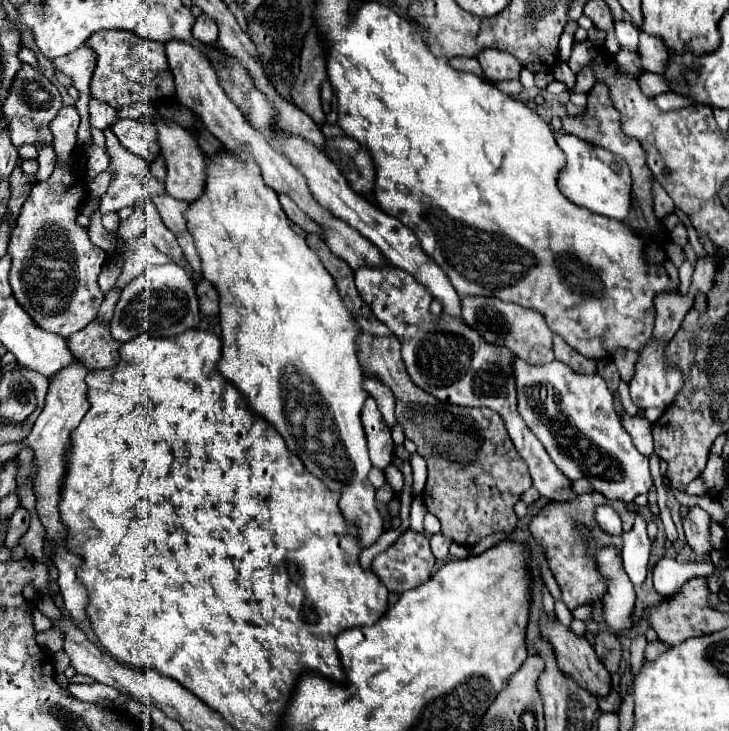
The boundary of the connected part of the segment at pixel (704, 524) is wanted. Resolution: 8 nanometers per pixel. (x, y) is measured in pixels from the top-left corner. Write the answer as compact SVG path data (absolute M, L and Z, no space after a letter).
M691 506L687 510L687 514L683 516L683 528L685 528L685 536L689 546L697 552L697 554L705 554L711 552L711 544L709 544L709 514L705 510L701 510L699 506Z

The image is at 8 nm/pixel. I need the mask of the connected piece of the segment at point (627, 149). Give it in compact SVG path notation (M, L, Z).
M597 82L591 88L585 114L562 118L562 129L565 132L569 132L569 134L579 136L581 140L587 140L587 142L591 142L595 146L603 146L605 150L621 156L629 164L629 170L631 170L631 176L633 176L633 194L637 196L637 202L641 206L641 210L643 210L647 226L651 226L651 234L655 234L657 230L663 230L661 222L657 220L657 216L653 212L653 190L651 190L653 174L649 172L649 166L645 164L645 150L641 150L641 142L639 140L633 140L631 136L625 136L625 132L621 130L621 114L617 112L617 108L613 108L613 102L611 102L611 96L609 96L609 86L605 82Z

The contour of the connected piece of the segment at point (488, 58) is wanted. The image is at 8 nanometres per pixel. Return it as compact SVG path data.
M487 48L485 52L481 52L477 56L485 76L491 80L491 82L499 82L499 80L513 80L513 78L519 78L519 72L523 68L523 64L509 56L507 52L501 52L501 50L495 50L495 48Z

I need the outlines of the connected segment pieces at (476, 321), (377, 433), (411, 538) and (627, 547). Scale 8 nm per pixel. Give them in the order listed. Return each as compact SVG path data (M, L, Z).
M461 296L461 308L463 320L471 328L475 328L485 340L507 346L511 352L517 354L517 358L529 364L549 364L553 360L553 344L551 344L553 332L549 330L545 318L539 312L521 308L519 304L501 302L499 298L485 298L485 296Z
M369 398L363 406L361 420L365 426L367 442L369 442L369 456L373 466L384 470L392 461L393 439L390 428L385 424L381 412L373 398Z
M409 528L403 536L397 538L395 544L391 544L385 552L375 556L375 562L371 564L371 568L389 592L401 594L405 590L411 590L415 586L423 584L425 580L429 580L433 564L435 564L435 556L429 550L429 538L423 536L423 534L417 534Z
M637 514L637 520L633 524L633 530L623 534L623 568L629 576L629 580L635 586L641 586L647 576L649 556L651 556L651 540L647 538L645 520Z

